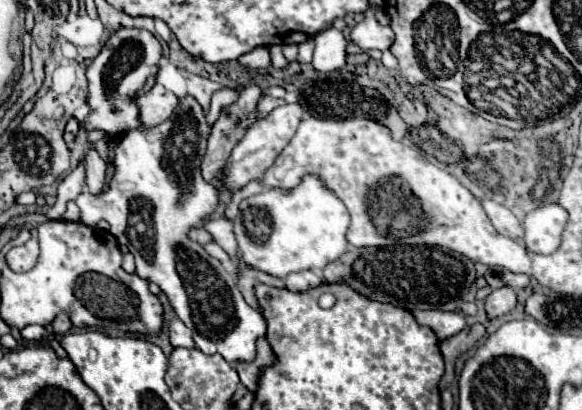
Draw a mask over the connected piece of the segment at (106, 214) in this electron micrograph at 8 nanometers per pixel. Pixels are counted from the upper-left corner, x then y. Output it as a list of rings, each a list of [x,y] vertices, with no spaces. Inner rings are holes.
[[[183,96],[179,100],[179,108],[175,114],[163,124],[151,130],[131,130],[121,134],[115,140],[115,174],[109,182],[109,190],[105,194],[82,192],[75,204],[81,210],[81,222],[87,226],[95,226],[99,220],[107,220],[111,224],[111,234],[125,244],[129,252],[135,256],[137,276],[147,282],[155,282],[161,292],[169,298],[175,314],[185,322],[185,326],[193,332],[195,346],[203,354],[221,354],[229,364],[237,360],[253,360],[255,358],[255,340],[265,336],[267,324],[261,312],[251,308],[241,292],[237,290],[237,280],[229,274],[219,260],[211,258],[201,244],[191,242],[187,232],[201,224],[217,206],[217,188],[207,184],[201,178],[199,164],[207,150],[209,126],[205,122],[205,112],[201,104],[193,96]]]

